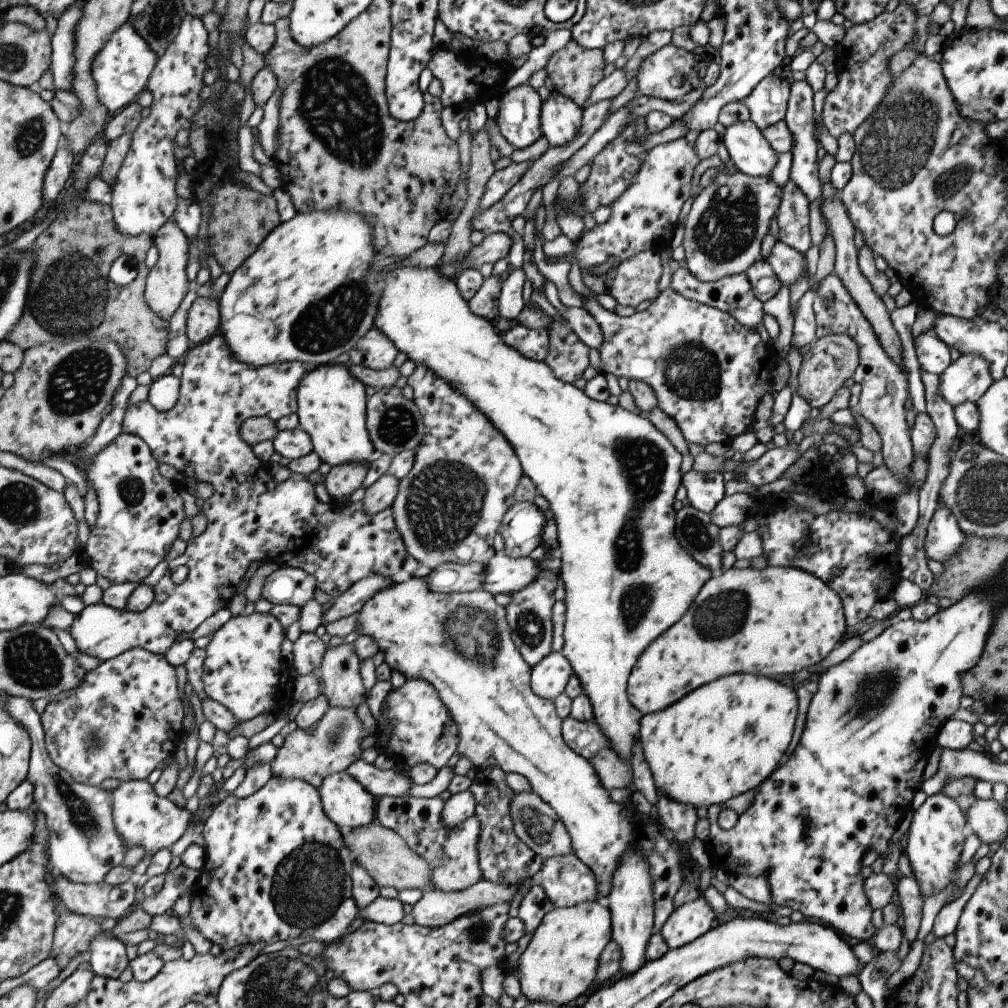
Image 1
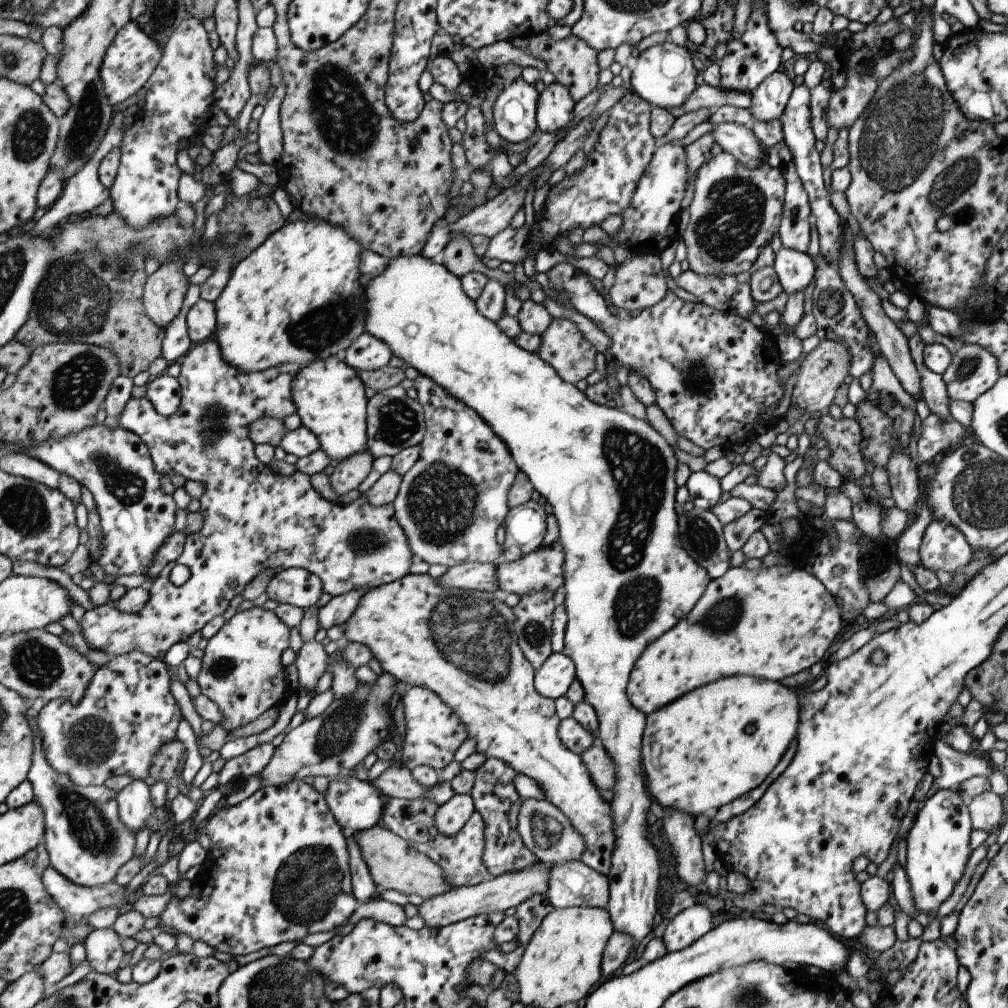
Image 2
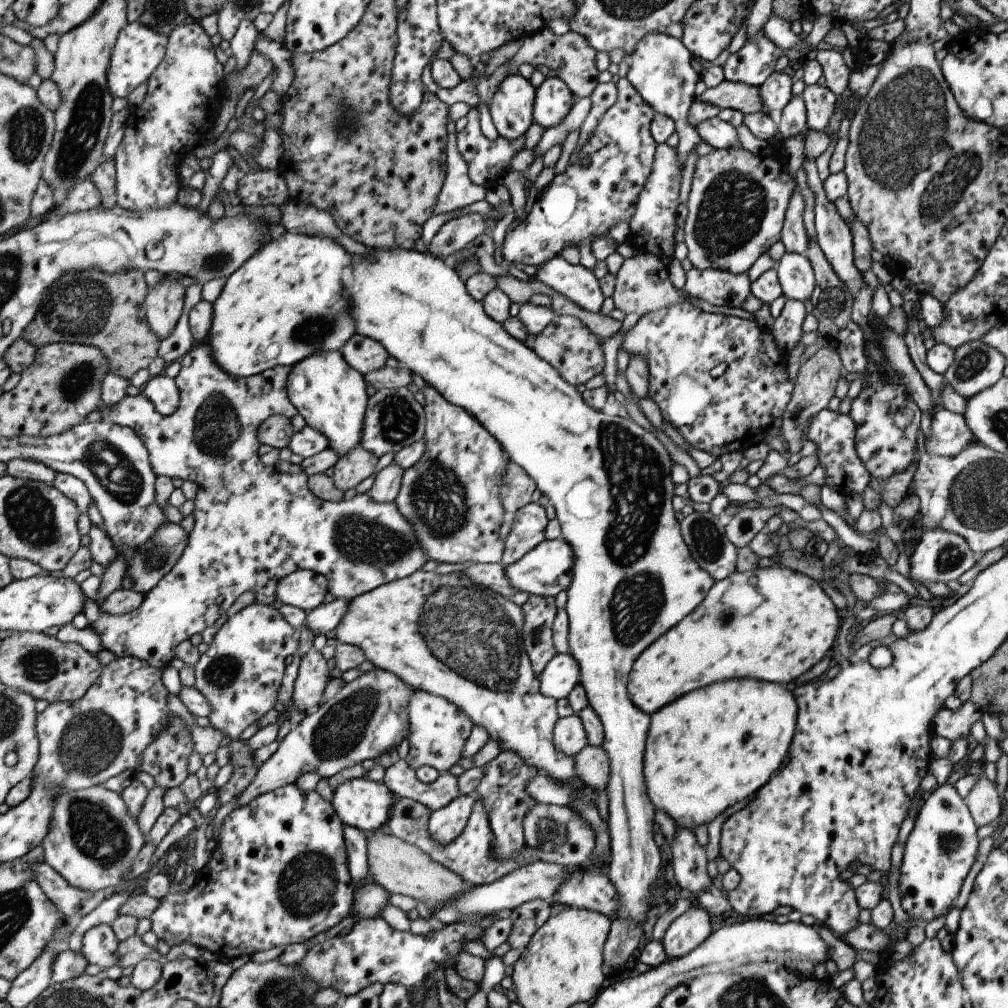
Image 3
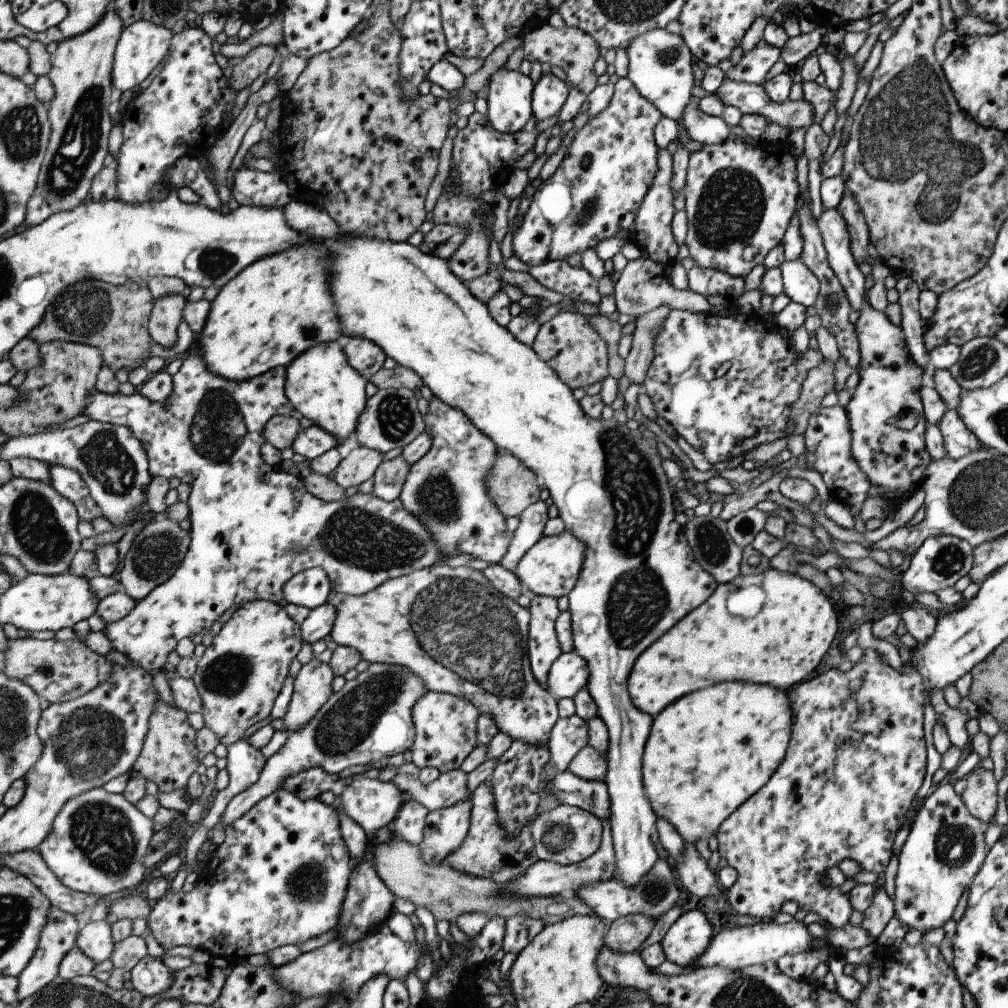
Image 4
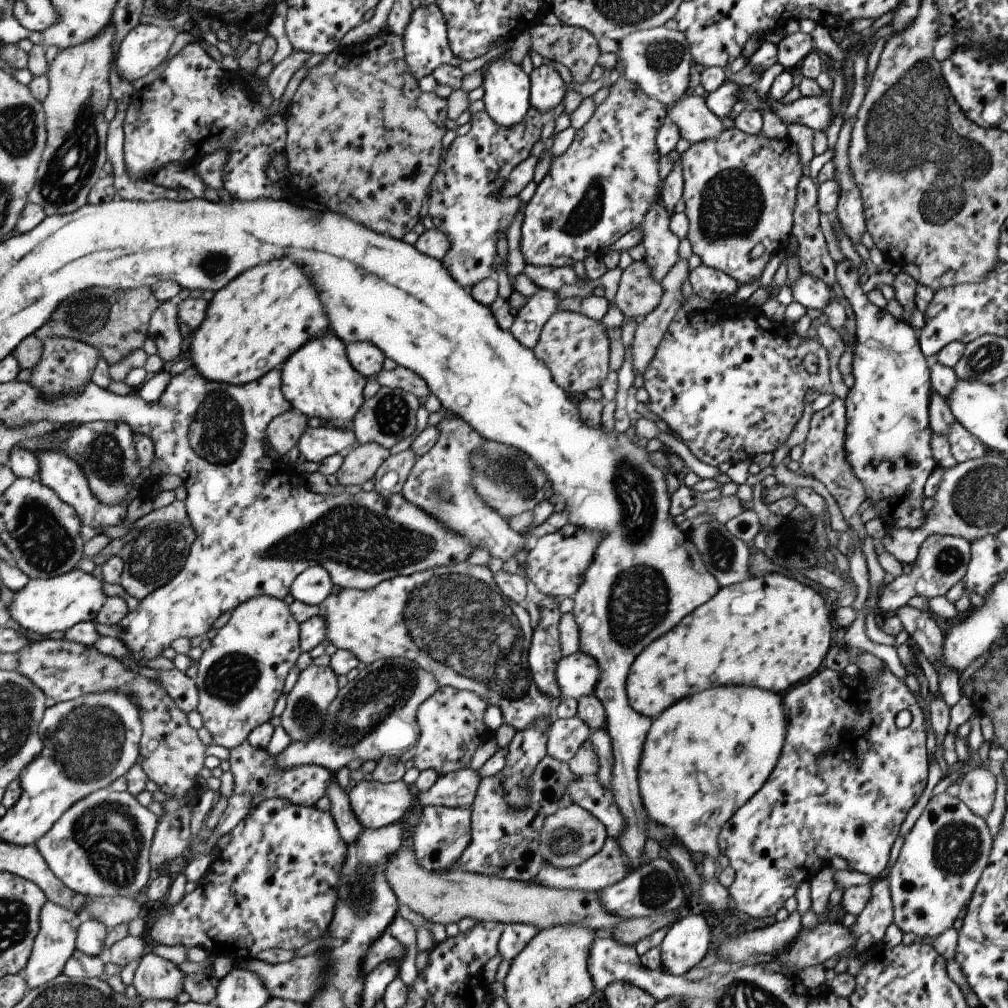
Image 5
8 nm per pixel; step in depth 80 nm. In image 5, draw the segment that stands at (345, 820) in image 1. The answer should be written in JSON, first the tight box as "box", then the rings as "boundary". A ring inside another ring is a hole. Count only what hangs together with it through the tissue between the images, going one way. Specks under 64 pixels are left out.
{"box":[347,777,416,829],"boundary":[[[354,777],[347,789],[347,796],[351,810],[362,828],[376,829],[397,821],[401,822],[403,816],[411,808],[415,808],[416,796],[412,789],[401,780],[392,783],[380,783],[369,777]]]}

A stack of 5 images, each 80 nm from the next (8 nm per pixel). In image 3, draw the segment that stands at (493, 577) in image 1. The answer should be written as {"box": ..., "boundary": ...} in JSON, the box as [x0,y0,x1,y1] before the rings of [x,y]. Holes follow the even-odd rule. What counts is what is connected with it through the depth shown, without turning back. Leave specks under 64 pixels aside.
{"box":[503,536,574,597],"boundary":[[[559,536],[552,540],[543,539],[519,560],[503,568],[512,589],[527,592],[529,595],[555,597],[559,592],[568,589],[572,577],[573,562],[574,554],[571,547],[563,537]]]}

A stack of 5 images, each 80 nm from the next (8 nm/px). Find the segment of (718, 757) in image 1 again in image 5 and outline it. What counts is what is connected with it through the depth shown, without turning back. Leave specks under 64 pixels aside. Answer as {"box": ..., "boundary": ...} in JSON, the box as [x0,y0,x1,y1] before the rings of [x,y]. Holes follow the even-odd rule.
{"box":[637,686,786,859],"boundary":[[[721,686],[721,688],[709,688],[699,694],[693,694],[689,698],[679,699],[671,706],[668,706],[659,716],[652,719],[645,740],[642,744],[641,754],[638,762],[637,784],[639,796],[646,815],[652,821],[660,824],[671,833],[688,852],[703,854],[705,857],[715,859],[718,855],[717,837],[723,824],[735,814],[735,811],[747,802],[767,780],[773,766],[779,756],[785,731],[786,718],[783,716],[782,697],[775,696],[771,692],[763,692],[757,688],[741,688],[741,686]]]}

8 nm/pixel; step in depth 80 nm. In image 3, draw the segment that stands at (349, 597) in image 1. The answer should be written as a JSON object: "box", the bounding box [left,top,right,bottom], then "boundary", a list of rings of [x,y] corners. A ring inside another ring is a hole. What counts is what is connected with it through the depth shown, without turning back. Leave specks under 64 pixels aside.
{"box":[304,599,348,637],"boundary":[[[342,599],[321,603],[305,612],[304,625],[314,637],[318,634],[327,634],[339,624],[347,605],[348,600]]]}

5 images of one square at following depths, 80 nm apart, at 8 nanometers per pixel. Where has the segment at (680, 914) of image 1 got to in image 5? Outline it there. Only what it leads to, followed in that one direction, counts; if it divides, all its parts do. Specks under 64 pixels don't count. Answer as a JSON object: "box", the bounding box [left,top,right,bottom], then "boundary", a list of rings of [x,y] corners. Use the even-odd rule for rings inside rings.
{"box":[658,914,709,976],"boundary":[[[701,914],[675,921],[658,946],[661,971],[682,976],[693,968],[709,950],[709,932]]]}

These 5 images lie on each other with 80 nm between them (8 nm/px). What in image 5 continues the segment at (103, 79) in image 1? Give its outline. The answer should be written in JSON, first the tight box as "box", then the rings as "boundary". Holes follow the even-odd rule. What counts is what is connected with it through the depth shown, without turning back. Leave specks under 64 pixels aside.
{"box":[115,24,176,82],"boundary":[[[138,24],[119,43],[115,57],[118,77],[127,82],[145,76],[161,64],[173,44],[176,30],[157,28],[156,25]]]}

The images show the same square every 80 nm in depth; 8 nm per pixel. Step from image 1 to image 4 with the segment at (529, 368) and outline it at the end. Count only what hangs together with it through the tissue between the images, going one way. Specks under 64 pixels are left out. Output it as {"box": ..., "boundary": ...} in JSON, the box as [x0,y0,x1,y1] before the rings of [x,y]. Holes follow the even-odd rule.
{"box":[329,233,718,885],"boundary":[[[341,233],[339,242],[335,242],[335,280],[333,280],[333,248],[329,246],[329,290],[331,290],[331,300],[337,306],[337,316],[339,316],[341,339],[346,340],[353,336],[373,342],[385,353],[385,356],[397,362],[397,364],[413,371],[421,380],[422,384],[427,386],[432,394],[441,402],[454,409],[459,409],[471,424],[487,435],[487,438],[493,442],[497,449],[512,454],[519,459],[527,468],[536,474],[541,483],[541,487],[547,489],[549,497],[557,507],[558,517],[575,538],[578,538],[584,544],[584,559],[582,560],[582,569],[579,573],[577,582],[573,588],[566,594],[568,600],[567,612],[570,614],[571,634],[573,649],[583,660],[587,662],[588,679],[585,685],[589,696],[593,699],[597,707],[596,716],[602,720],[608,734],[608,753],[606,754],[606,773],[604,779],[610,810],[610,833],[612,838],[612,849],[615,857],[615,881],[623,881],[626,885],[636,883],[642,874],[645,874],[652,864],[658,859],[655,853],[655,847],[651,845],[649,836],[655,824],[656,816],[653,814],[649,801],[644,798],[642,787],[642,752],[643,747],[650,731],[652,716],[637,710],[629,698],[626,680],[635,659],[645,650],[653,640],[657,640],[662,634],[665,634],[676,622],[679,622],[687,612],[697,608],[702,602],[711,596],[713,590],[718,585],[716,580],[699,566],[699,563],[692,555],[691,547],[687,544],[683,528],[675,522],[673,517],[675,510],[672,501],[674,493],[669,490],[667,485],[668,478],[662,469],[662,459],[659,457],[656,447],[651,442],[651,436],[640,433],[638,429],[629,430],[627,426],[615,423],[612,419],[603,421],[601,418],[593,420],[589,418],[580,407],[580,404],[573,398],[572,390],[555,374],[555,371],[543,362],[530,346],[515,340],[513,335],[506,327],[499,326],[494,318],[491,318],[487,307],[477,300],[450,270],[446,260],[433,256],[432,254],[422,253],[417,247],[403,242],[382,241],[378,238],[364,237],[363,235],[351,236]]]}

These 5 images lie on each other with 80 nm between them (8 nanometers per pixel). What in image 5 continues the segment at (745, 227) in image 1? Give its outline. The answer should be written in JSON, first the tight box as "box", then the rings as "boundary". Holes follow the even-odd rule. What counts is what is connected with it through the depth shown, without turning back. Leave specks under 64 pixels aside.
{"box":[679,127,804,285],"boundary":[[[735,127],[723,129],[713,138],[701,140],[690,144],[687,150],[679,154],[681,176],[683,181],[682,200],[684,202],[684,213],[688,218],[688,231],[686,234],[687,240],[690,242],[692,253],[699,256],[701,264],[714,268],[715,270],[723,271],[727,276],[730,276],[738,285],[752,283],[759,279],[759,274],[763,270],[765,264],[769,260],[769,256],[784,250],[792,227],[792,214],[796,199],[796,188],[800,176],[804,173],[804,168],[799,165],[799,157],[797,154],[797,145],[788,137],[783,139],[767,138],[763,136],[761,131],[757,134],[745,134]]]}

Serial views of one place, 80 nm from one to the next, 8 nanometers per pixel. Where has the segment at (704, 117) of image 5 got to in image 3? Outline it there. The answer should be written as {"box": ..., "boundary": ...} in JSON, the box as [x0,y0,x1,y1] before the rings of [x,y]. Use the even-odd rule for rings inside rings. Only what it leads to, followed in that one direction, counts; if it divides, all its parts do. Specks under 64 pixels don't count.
{"box":[694,116,741,149],"boundary":[[[716,116],[698,122],[694,129],[700,140],[713,149],[741,147],[736,139],[735,128]]]}

